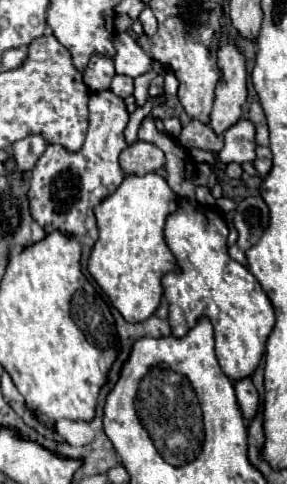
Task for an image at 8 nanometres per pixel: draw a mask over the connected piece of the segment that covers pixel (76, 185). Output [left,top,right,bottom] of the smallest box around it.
[27,91,129,241]

